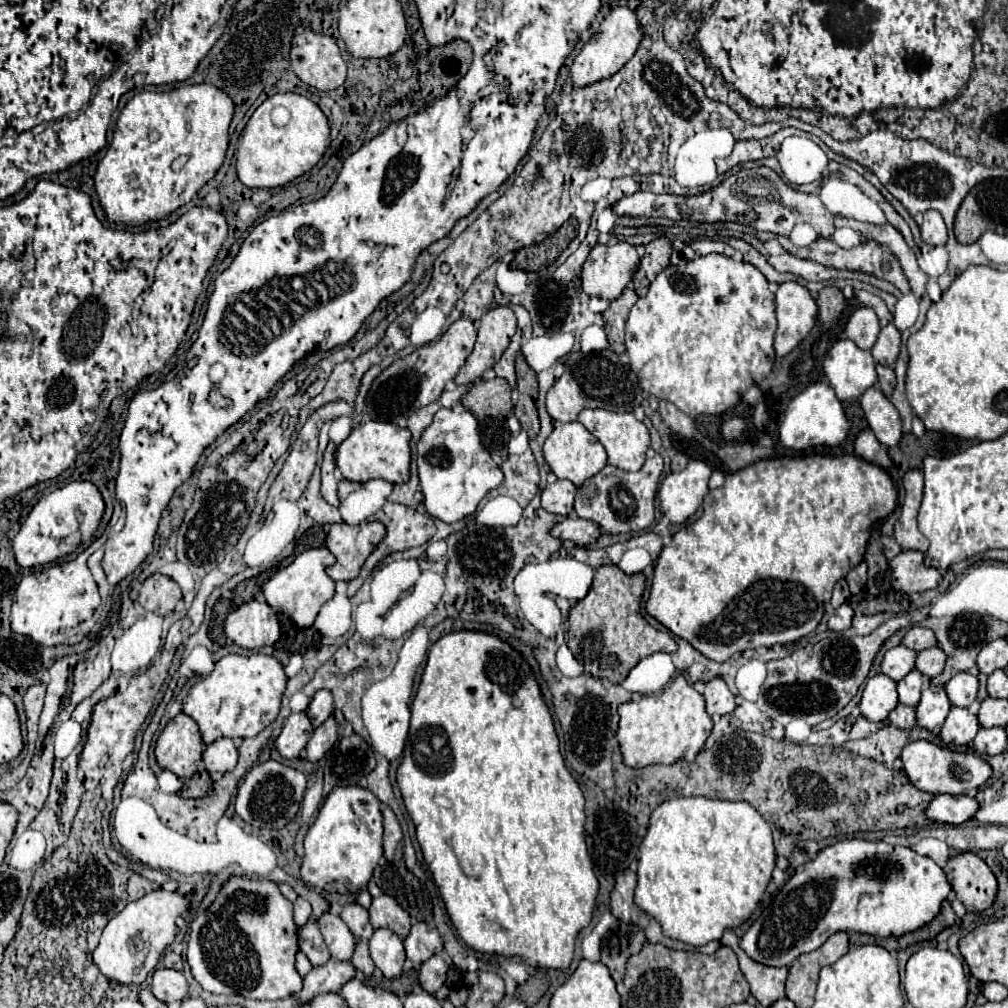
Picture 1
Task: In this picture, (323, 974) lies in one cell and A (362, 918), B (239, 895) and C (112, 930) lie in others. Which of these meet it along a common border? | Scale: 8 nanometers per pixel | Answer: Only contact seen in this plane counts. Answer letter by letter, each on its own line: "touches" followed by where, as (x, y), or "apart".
A: apart
B: touches (301, 986)
C: apart

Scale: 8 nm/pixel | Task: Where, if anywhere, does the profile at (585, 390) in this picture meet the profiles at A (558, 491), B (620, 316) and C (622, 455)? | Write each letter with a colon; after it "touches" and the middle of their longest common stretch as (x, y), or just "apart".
A: apart
B: touches (614, 351)
C: touches (602, 409)

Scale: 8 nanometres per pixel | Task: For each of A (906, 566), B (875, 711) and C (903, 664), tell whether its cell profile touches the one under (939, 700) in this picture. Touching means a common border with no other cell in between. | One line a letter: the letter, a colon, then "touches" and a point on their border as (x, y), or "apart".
A: apart
B: apart
C: apart

